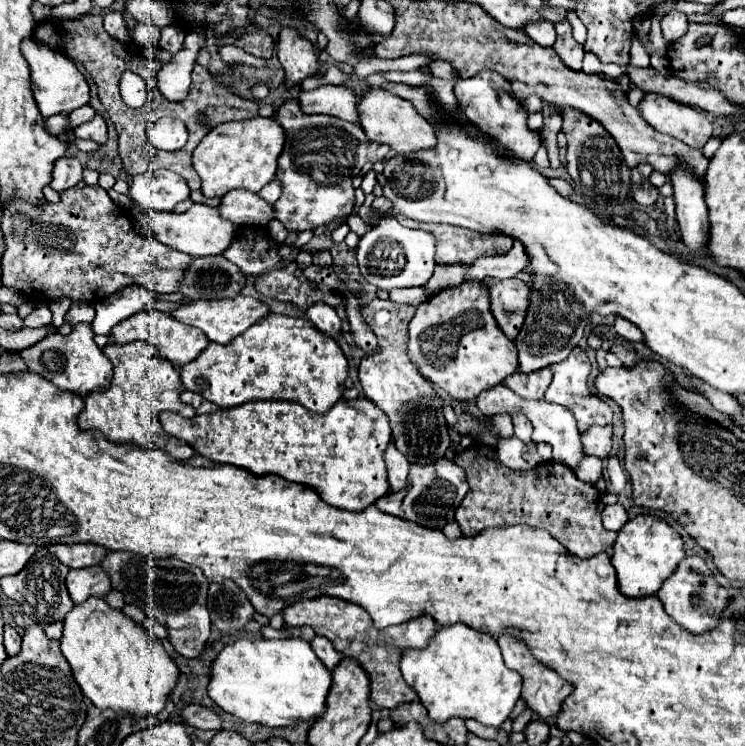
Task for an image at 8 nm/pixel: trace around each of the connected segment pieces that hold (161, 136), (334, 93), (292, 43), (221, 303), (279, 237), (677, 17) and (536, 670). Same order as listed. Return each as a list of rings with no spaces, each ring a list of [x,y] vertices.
[[[163,117],[147,127],[151,145],[163,151],[177,151],[187,143],[187,129],[179,119]]]
[[[323,85],[313,91],[301,91],[299,103],[303,113],[333,115],[351,123],[359,123],[359,103],[353,89],[345,85]]]
[[[295,27],[281,29],[277,37],[277,57],[285,69],[285,81],[289,85],[301,83],[305,77],[317,73],[315,47]]]
[[[235,297],[235,299],[215,299],[215,301],[191,301],[189,305],[183,305],[181,309],[173,311],[171,315],[187,325],[199,327],[211,341],[215,343],[229,343],[233,341],[237,335],[241,335],[245,329],[249,329],[251,325],[255,325],[259,319],[267,317],[271,313],[271,309],[267,307],[267,303],[253,299],[253,297]]]
[[[273,219],[268,223],[268,229],[269,229],[269,234],[279,245],[283,245],[285,243],[286,237],[288,235],[288,230],[285,229],[283,224],[277,220]]]
[[[671,11],[661,19],[661,31],[667,41],[675,41],[687,33],[687,15],[681,11]]]
[[[499,635],[497,637],[497,643],[501,647],[501,653],[503,653],[503,659],[505,659],[505,665],[511,667],[513,671],[519,671],[523,675],[523,699],[527,701],[527,705],[541,717],[541,719],[547,719],[547,717],[553,717],[559,713],[561,709],[561,703],[567,695],[571,695],[573,691],[573,685],[569,681],[565,681],[563,677],[559,677],[557,671],[553,671],[551,667],[543,665],[541,661],[537,661],[531,653],[531,649],[519,641],[517,637],[513,635]]]

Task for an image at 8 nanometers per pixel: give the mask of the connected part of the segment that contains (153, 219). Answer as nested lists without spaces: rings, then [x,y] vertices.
[[[193,205],[185,213],[173,213],[173,211],[149,211],[149,213],[135,213],[131,211],[131,223],[135,229],[147,229],[151,237],[161,241],[163,245],[177,249],[181,253],[187,253],[191,257],[207,257],[207,255],[221,255],[227,245],[235,239],[235,225],[229,221],[223,221],[219,217],[219,211],[209,205]]]

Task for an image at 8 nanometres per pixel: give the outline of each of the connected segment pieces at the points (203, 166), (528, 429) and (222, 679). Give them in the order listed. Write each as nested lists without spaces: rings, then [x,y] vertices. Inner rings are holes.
[[[251,117],[243,121],[227,121],[211,129],[193,151],[193,167],[199,173],[205,197],[223,197],[231,189],[247,189],[257,193],[275,179],[277,159],[283,151],[285,133],[273,117]]]
[[[513,417],[513,427],[515,427],[515,437],[519,437],[527,445],[533,443],[533,439],[531,439],[533,425],[525,417]]]
[[[239,639],[231,645],[225,645],[223,651],[213,661],[209,697],[227,713],[247,721],[267,727],[293,727],[301,721],[319,719],[327,707],[327,695],[331,689],[331,671],[315,657],[311,645],[301,639]]]

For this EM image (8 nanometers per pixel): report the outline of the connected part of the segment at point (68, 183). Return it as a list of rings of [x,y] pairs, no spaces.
[[[61,157],[59,161],[55,161],[53,179],[51,179],[51,187],[55,191],[61,193],[65,189],[71,189],[81,179],[83,179],[83,165],[75,157]]]

